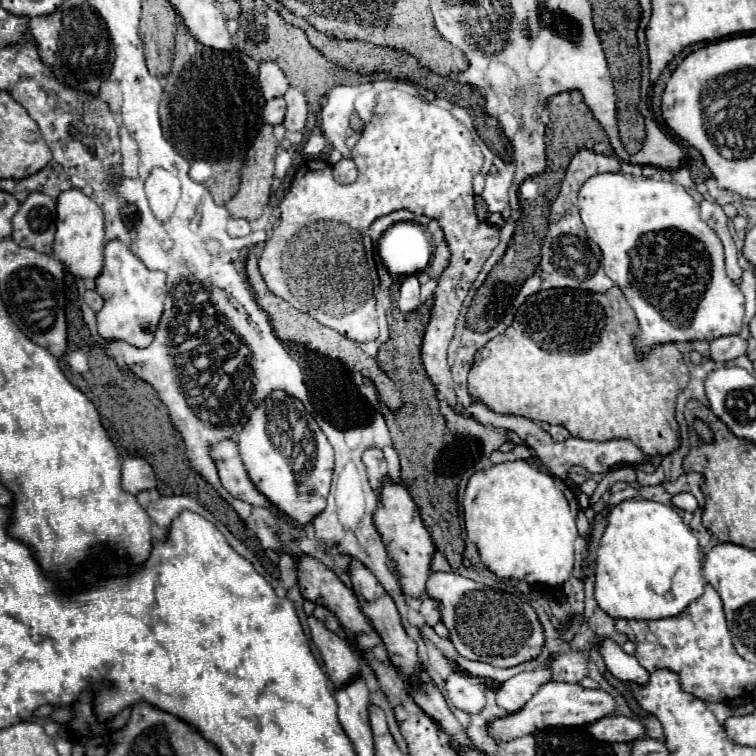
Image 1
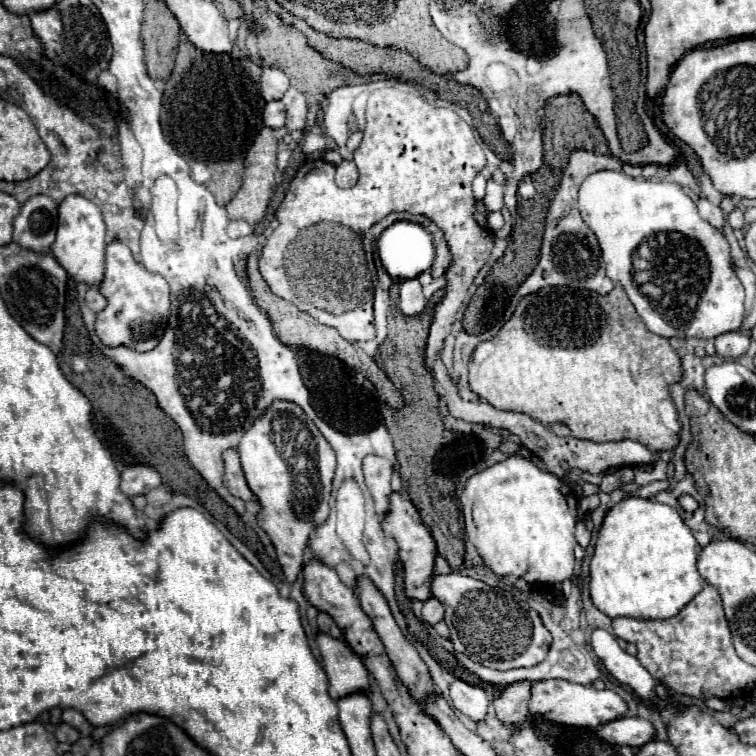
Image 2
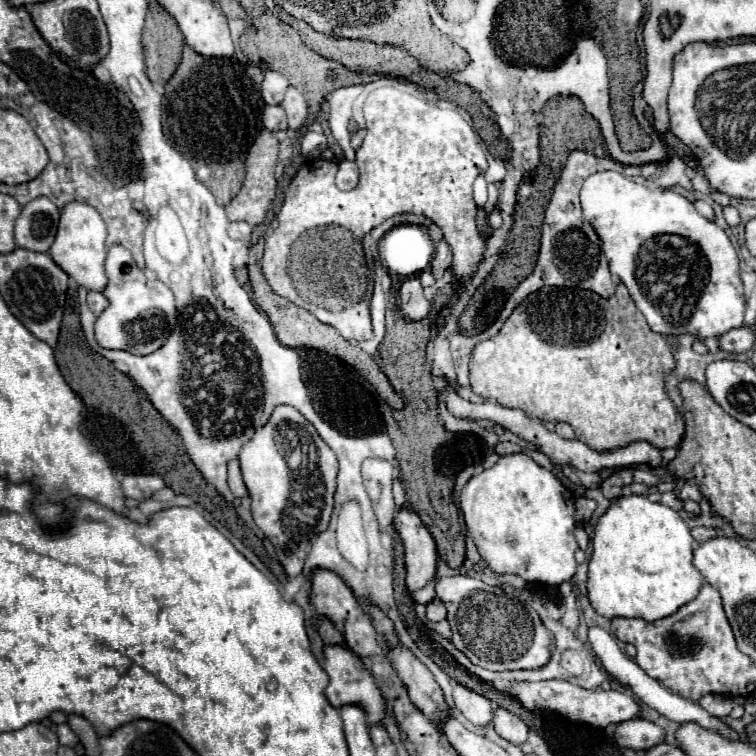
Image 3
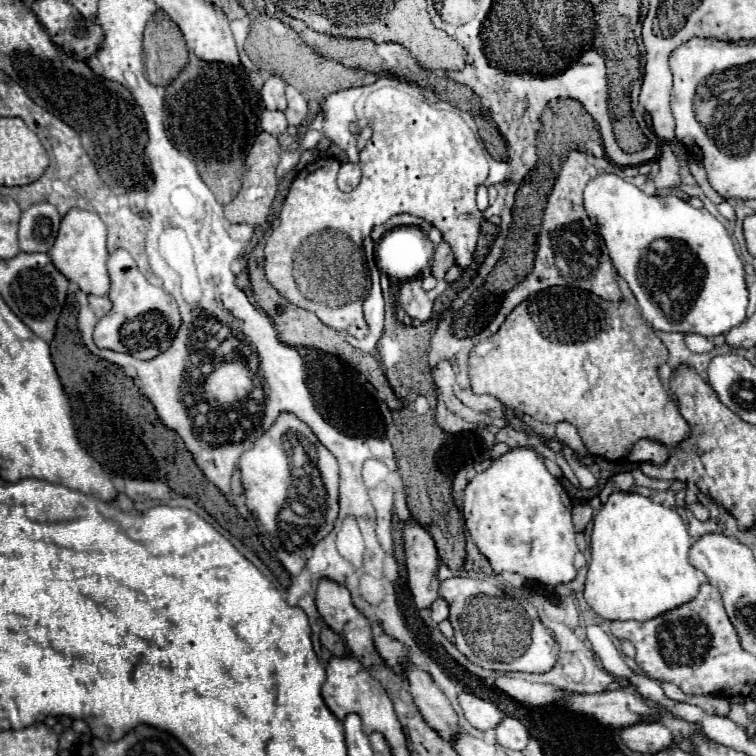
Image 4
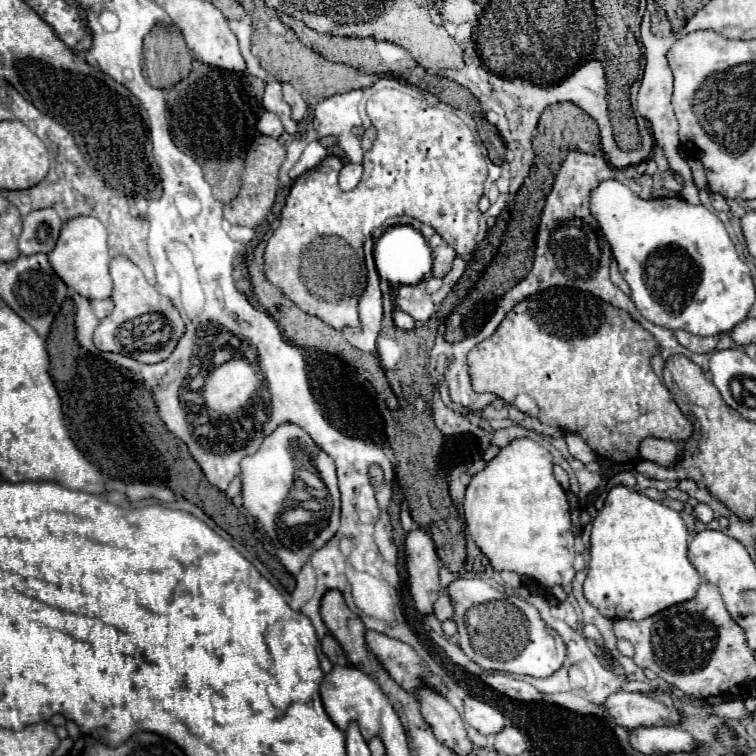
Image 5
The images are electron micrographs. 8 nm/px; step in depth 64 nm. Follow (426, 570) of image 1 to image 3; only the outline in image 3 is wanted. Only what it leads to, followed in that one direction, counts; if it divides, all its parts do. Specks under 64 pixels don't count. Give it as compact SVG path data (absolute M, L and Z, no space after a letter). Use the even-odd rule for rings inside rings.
M400 510L396 520L394 520L394 528L398 530L402 544L404 544L404 556L406 556L406 586L408 592L412 594L416 604L430 604L436 596L436 562L438 562L438 554L436 554L436 542L432 538L432 534L428 532L428 528L422 524L420 516L410 512L410 510Z

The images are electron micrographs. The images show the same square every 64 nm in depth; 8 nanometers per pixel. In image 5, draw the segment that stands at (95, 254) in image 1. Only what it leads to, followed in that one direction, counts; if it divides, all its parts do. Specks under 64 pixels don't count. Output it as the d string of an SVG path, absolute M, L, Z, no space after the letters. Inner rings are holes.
M78 216L70 222L64 224L62 232L60 232L60 238L56 242L56 248L48 254L48 260L54 268L54 272L64 280L64 284L68 284L68 288L72 288L74 292L78 292L80 296L88 298L88 300L106 300L112 296L112 278L108 274L108 266L112 262L112 252L110 252L110 238L108 238L108 230L104 228L104 224L94 218L94 216Z

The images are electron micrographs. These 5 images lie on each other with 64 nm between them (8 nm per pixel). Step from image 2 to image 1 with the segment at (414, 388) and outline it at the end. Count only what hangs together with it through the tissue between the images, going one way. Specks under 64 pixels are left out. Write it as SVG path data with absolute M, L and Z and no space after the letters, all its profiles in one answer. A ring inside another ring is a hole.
M432 300L424 302L420 310L414 310L410 314L402 314L400 310L392 310L388 314L388 326L390 326L390 338L380 346L378 350L378 366L388 374L388 378L396 384L396 388L402 392L402 408L393 411L386 405L379 409L390 431L394 448L400 456L402 464L402 484L408 488L410 496L414 498L416 506L420 508L420 516L430 528L428 532L432 537L436 548L446 556L452 570L458 570L463 563L462 552L465 544L461 537L461 526L459 520L459 506L456 500L456 480L448 476L438 476L436 474L436 456L442 450L444 442L448 444L452 434L446 432L446 420L438 410L438 398L436 398L436 388L430 382L422 360L420 360L420 350L422 350L422 340L424 340L424 330L430 320L430 310L432 310Z

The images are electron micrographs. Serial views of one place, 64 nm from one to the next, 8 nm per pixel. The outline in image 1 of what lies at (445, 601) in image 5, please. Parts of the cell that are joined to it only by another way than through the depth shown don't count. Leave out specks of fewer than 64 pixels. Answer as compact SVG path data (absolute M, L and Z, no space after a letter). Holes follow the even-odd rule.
M424 596L424 598L422 598L420 614L424 616L424 620L426 620L426 624L428 624L428 626L436 626L436 624L442 620L442 616L440 616L440 604L438 604L436 600L428 598L428 596Z

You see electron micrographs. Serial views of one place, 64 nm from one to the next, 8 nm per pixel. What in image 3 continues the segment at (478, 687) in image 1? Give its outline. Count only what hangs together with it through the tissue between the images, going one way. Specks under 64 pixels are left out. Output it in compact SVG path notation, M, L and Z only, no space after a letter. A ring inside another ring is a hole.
M460 684L454 688L454 702L460 708L460 712L476 726L488 726L494 720L494 704L488 698Z

